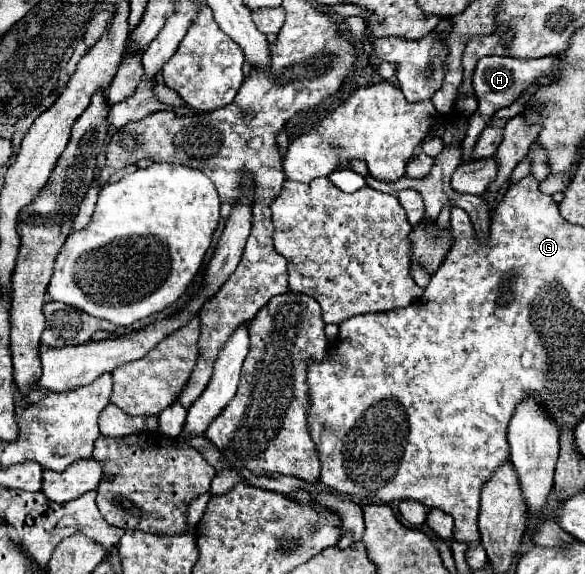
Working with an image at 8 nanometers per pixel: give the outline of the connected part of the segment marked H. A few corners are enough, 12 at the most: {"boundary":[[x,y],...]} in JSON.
{"boundary":[[485,56],[473,88],[479,102],[463,140],[463,162],[489,118],[527,86],[559,74],[561,56]]}

